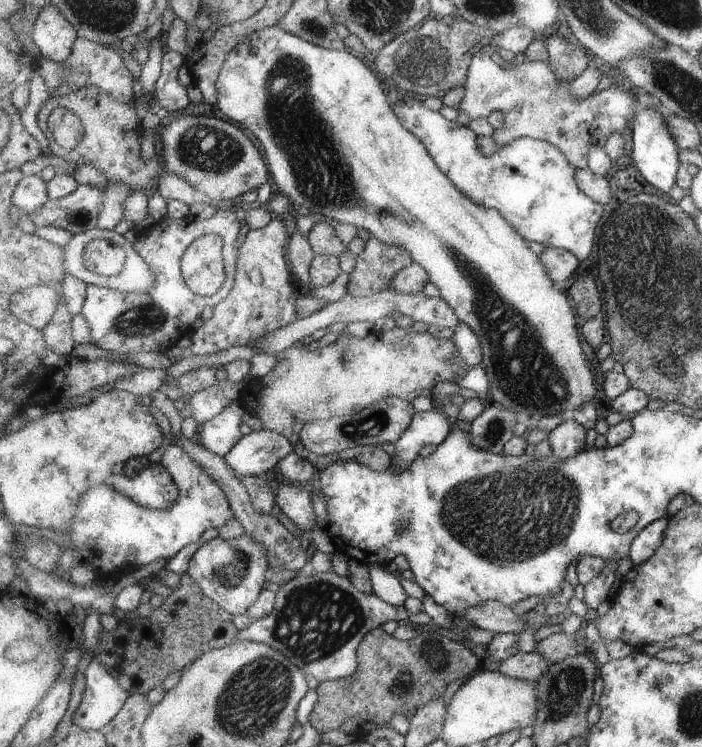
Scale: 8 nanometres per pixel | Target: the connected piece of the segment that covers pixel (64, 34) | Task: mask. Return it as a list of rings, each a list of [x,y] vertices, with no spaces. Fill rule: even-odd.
[[[54,4],[41,9],[30,34],[44,57],[61,64],[70,59],[79,38],[74,24]]]

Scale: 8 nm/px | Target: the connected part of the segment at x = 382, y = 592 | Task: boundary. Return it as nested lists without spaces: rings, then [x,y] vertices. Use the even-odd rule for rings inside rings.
[[[369,565],[368,568],[373,588],[372,594],[395,607],[403,607],[409,596],[401,586],[401,580],[389,570],[385,570],[385,565]]]

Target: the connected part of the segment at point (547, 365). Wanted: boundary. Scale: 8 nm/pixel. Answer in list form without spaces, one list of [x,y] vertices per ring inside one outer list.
[[[277,24],[250,35],[227,56],[222,73],[218,77],[217,105],[218,109],[221,108],[225,112],[225,116],[229,120],[249,129],[263,145],[271,183],[277,186],[280,194],[289,198],[292,210],[306,207],[310,209],[311,213],[319,214],[324,220],[335,220],[356,228],[363,228],[384,244],[406,249],[414,262],[420,263],[430,273],[430,280],[439,288],[441,297],[454,309],[461,323],[466,323],[477,334],[481,342],[484,355],[483,364],[491,382],[488,402],[501,404],[514,412],[529,410],[533,419],[551,415],[568,417],[573,410],[577,410],[589,402],[595,403],[599,400],[597,394],[601,394],[601,388],[597,388],[597,376],[593,372],[595,362],[589,362],[583,352],[579,330],[577,330],[578,314],[570,296],[554,280],[551,280],[551,276],[547,274],[546,264],[543,264],[543,260],[541,260],[541,255],[535,254],[531,250],[529,241],[525,240],[514,226],[511,226],[510,221],[507,221],[499,210],[476,204],[450,180],[446,173],[443,173],[443,170],[431,157],[426,145],[417,136],[414,136],[397,117],[394,108],[387,100],[387,94],[383,90],[385,86],[381,86],[380,79],[351,50],[348,52],[325,50],[321,46],[288,32]]]

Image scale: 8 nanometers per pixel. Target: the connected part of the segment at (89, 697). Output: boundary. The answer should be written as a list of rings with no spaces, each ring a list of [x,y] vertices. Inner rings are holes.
[[[95,657],[91,658],[84,675],[86,688],[73,714],[72,730],[102,731],[122,712],[131,695]]]

